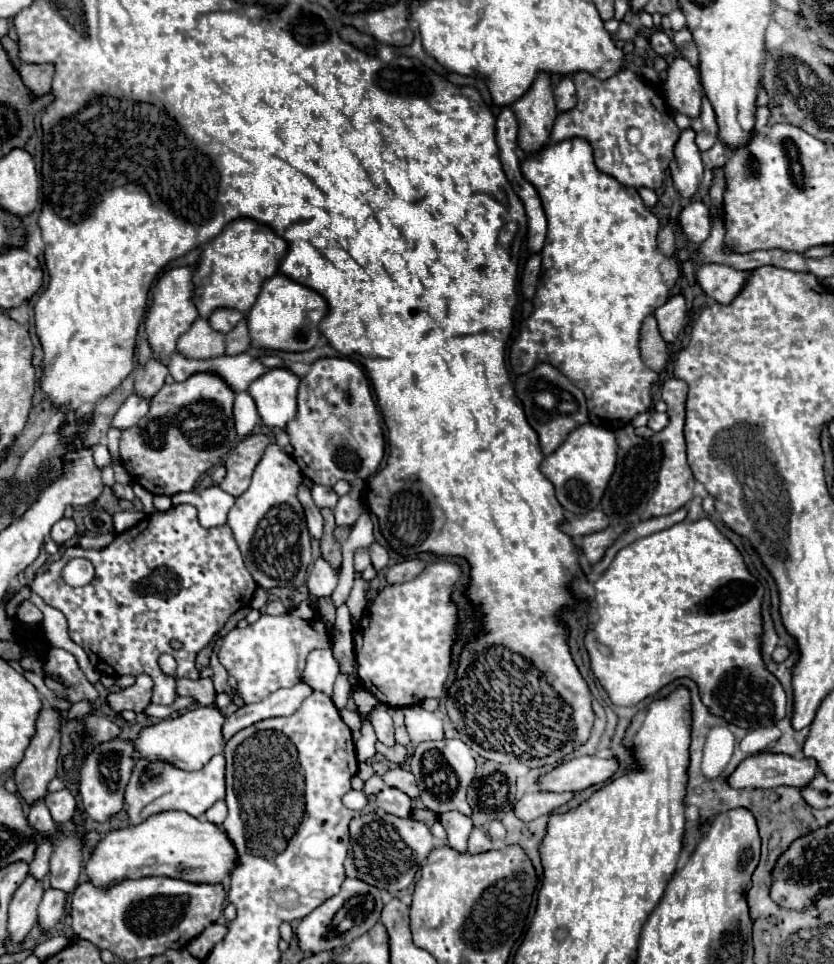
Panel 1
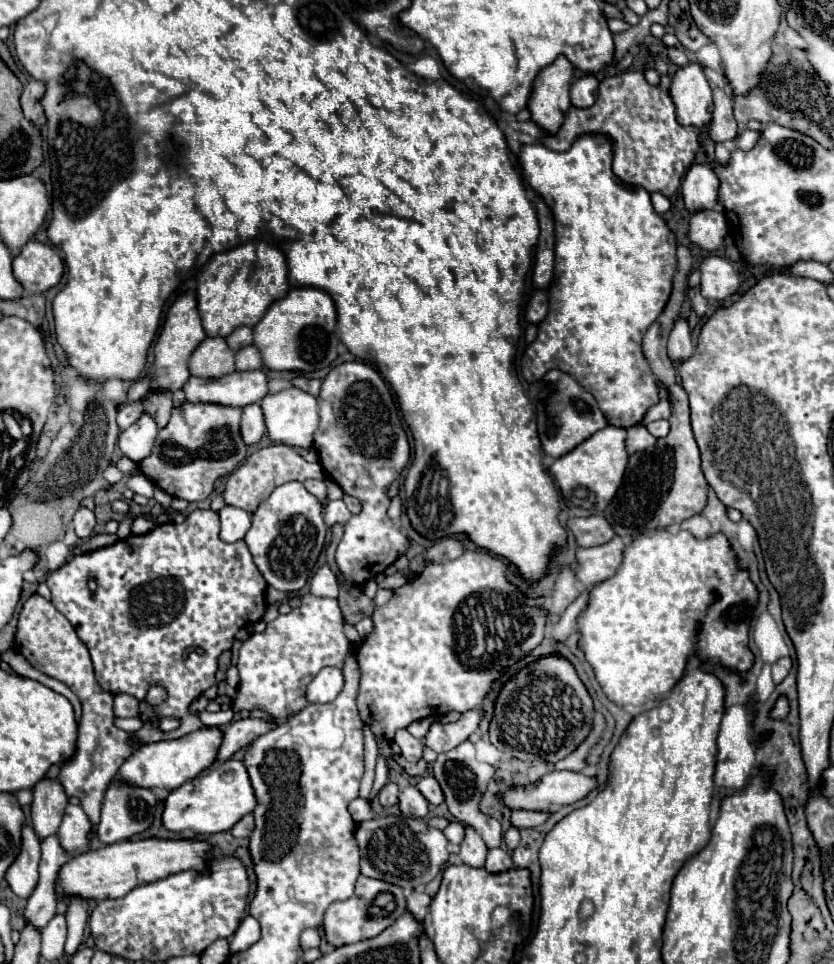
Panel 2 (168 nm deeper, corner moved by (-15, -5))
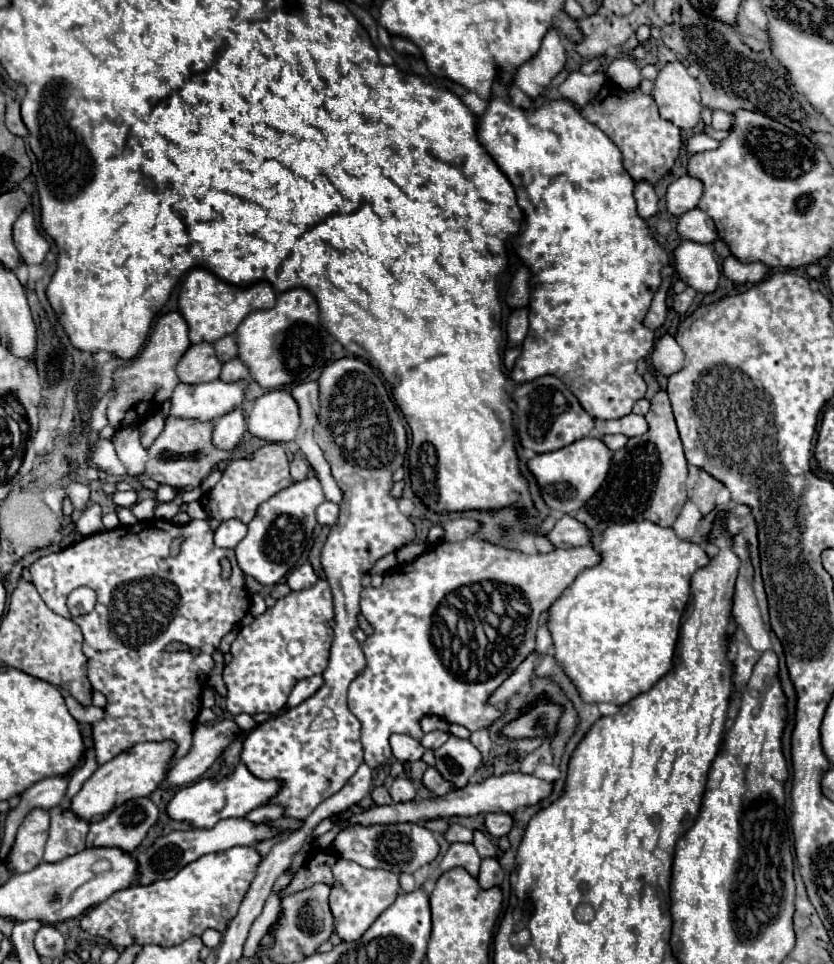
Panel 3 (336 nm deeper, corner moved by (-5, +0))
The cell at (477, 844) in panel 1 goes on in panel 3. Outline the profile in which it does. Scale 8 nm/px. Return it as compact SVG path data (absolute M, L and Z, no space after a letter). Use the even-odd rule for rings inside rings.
M484 858L480 864L480 874L478 874L478 882L482 888L492 888L492 886L500 886L504 880L504 870L498 864L496 858Z

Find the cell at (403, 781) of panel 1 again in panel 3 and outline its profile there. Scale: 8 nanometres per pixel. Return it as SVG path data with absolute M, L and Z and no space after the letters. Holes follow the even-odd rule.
M428 768L426 772L424 772L424 776L422 776L422 784L424 784L424 788L428 788L434 796L444 796L446 792L450 792L450 782L446 782L438 772L436 772L436 768Z

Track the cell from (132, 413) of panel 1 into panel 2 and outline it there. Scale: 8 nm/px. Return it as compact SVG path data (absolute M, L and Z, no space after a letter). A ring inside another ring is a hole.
M144 413L134 425L130 425L126 431L120 433L118 447L124 457L132 459L134 463L140 463L142 459L146 459L152 453L156 435L158 435L156 423L152 421L152 417L148 417Z

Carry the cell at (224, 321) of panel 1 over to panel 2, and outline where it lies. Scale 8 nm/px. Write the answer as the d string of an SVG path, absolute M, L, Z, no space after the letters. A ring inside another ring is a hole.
M238 327L238 329L234 329L234 333L226 337L226 343L228 343L228 347L234 353L244 349L244 347L248 347L248 345L252 345L252 329L250 327Z

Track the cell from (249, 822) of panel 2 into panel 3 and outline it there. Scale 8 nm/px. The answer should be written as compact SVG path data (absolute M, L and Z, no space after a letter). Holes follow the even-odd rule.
M260 806L252 812L248 812L244 818L254 824L268 824L268 822L282 818L282 808L280 806Z

